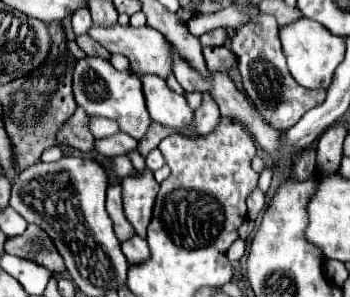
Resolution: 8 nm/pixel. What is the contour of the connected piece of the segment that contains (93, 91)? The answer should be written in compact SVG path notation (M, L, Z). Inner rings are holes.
M86 56L76 62L74 68L74 98L76 104L86 110L86 114L96 114L118 122L120 130L136 140L142 140L152 124L152 118L144 104L142 82L134 72L118 72L108 60L98 56Z

